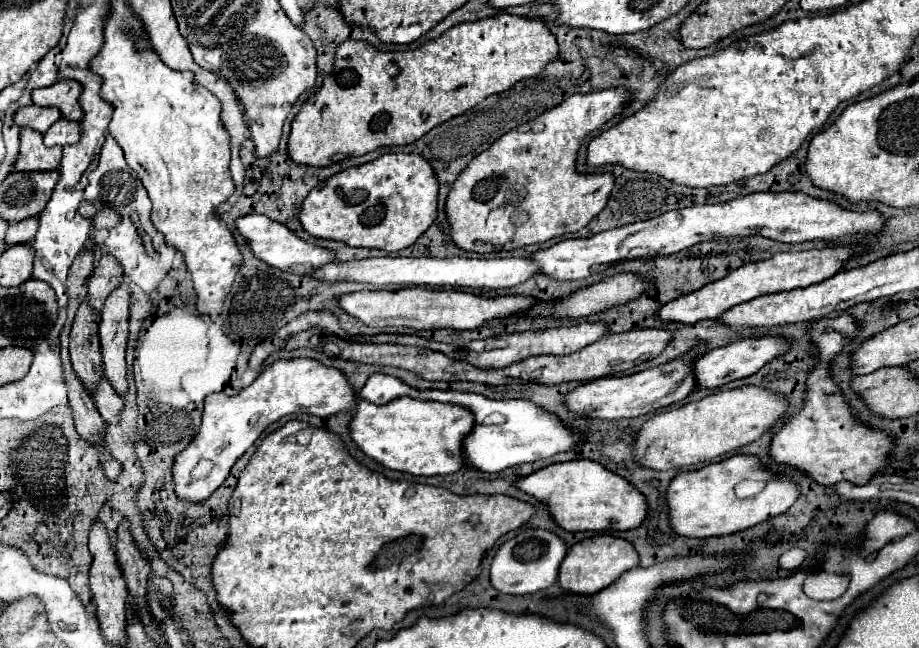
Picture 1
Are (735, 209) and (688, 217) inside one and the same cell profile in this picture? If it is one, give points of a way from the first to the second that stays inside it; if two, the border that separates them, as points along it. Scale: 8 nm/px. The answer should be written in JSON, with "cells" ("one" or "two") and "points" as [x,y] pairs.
{"cells":"one","points":[[707,221]]}

